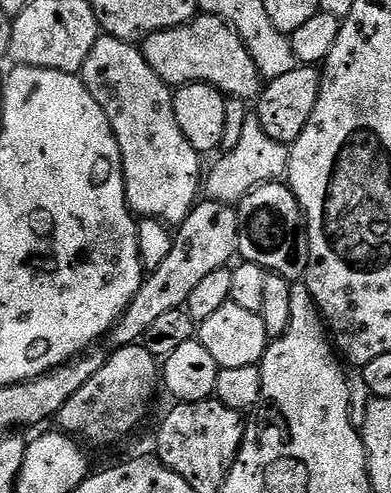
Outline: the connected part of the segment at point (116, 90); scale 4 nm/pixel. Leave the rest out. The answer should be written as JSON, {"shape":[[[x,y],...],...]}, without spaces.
{"shape":[[[103,34],[93,44],[89,57],[85,59],[81,77],[85,88],[89,88],[89,96],[101,104],[113,128],[113,136],[121,152],[127,205],[130,206],[131,213],[140,219],[155,218],[168,227],[178,227],[180,222],[191,215],[191,210],[201,198],[201,156],[193,144],[185,140],[185,132],[181,132],[181,124],[177,124],[177,112],[173,112],[175,95],[172,87],[161,80],[153,68],[149,68],[149,60],[145,60],[142,49],[136,43],[117,40],[108,34]]]}

